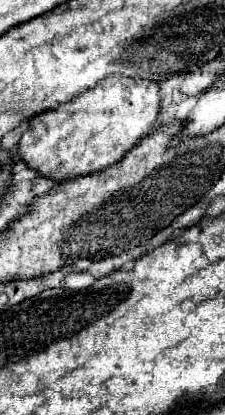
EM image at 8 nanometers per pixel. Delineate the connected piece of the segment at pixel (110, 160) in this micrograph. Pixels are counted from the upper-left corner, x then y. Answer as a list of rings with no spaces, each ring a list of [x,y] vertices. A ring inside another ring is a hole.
[[[107,76],[95,88],[85,90],[69,102],[49,112],[41,112],[27,122],[17,150],[27,166],[47,178],[73,178],[99,172],[115,164],[143,140],[161,112],[159,84],[153,80],[135,80],[125,76]]]

